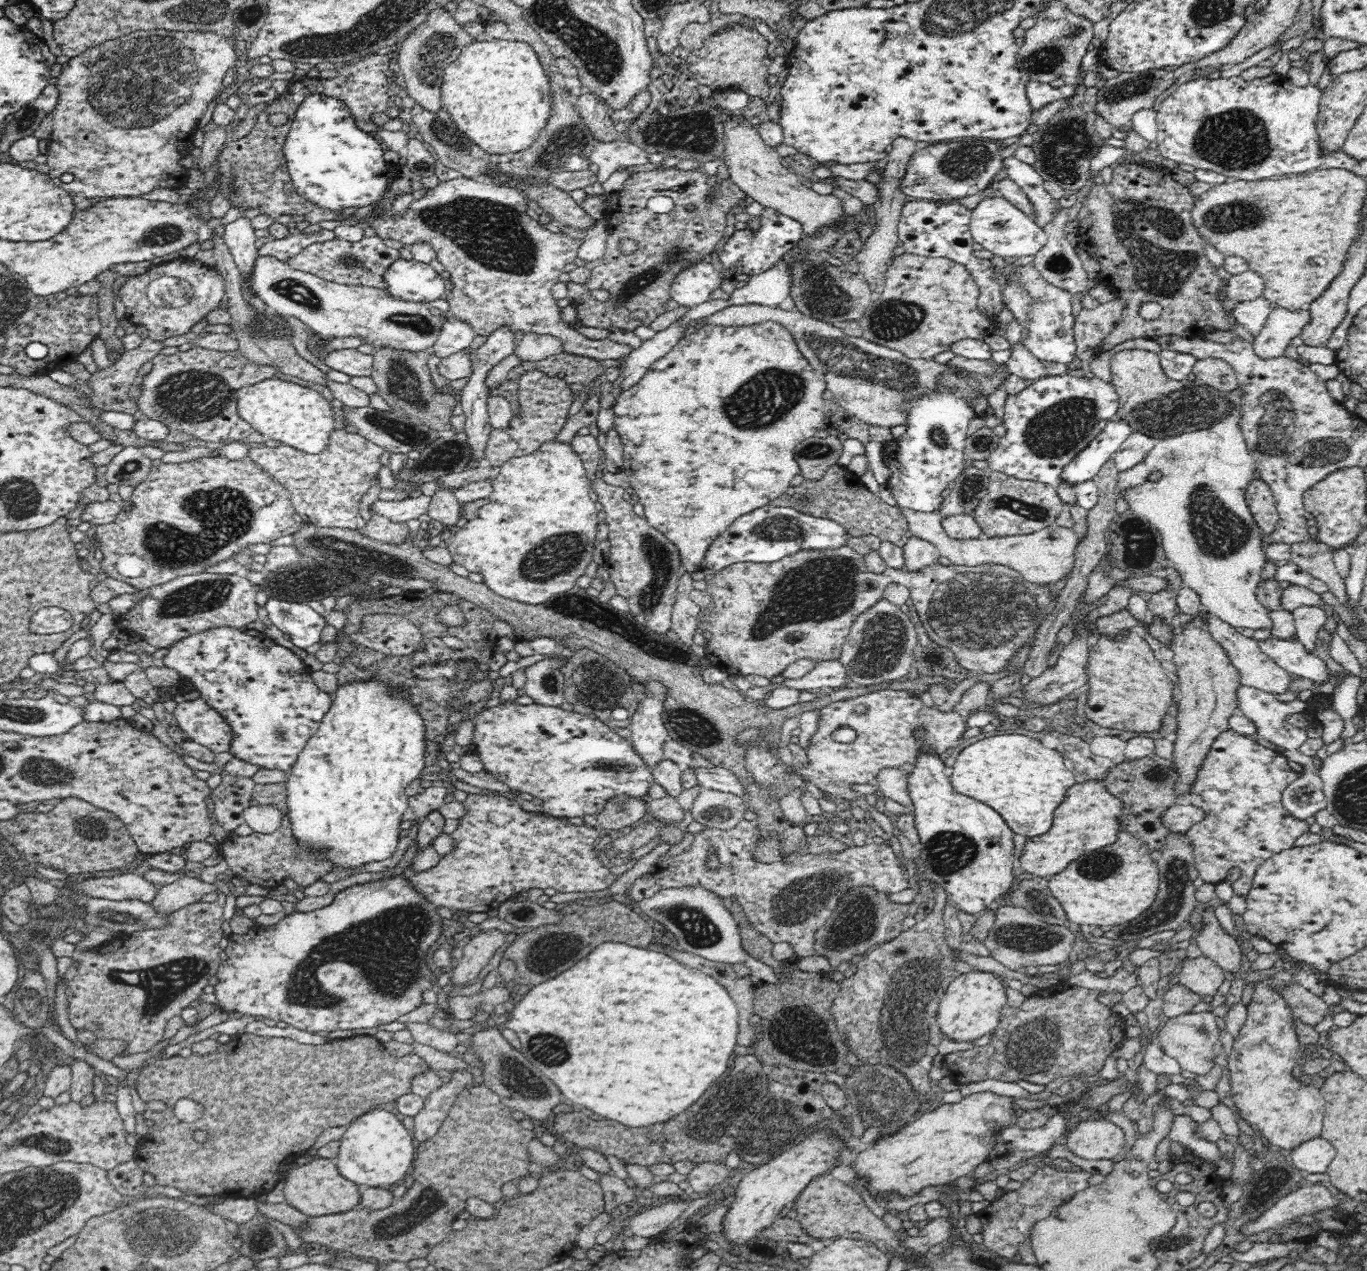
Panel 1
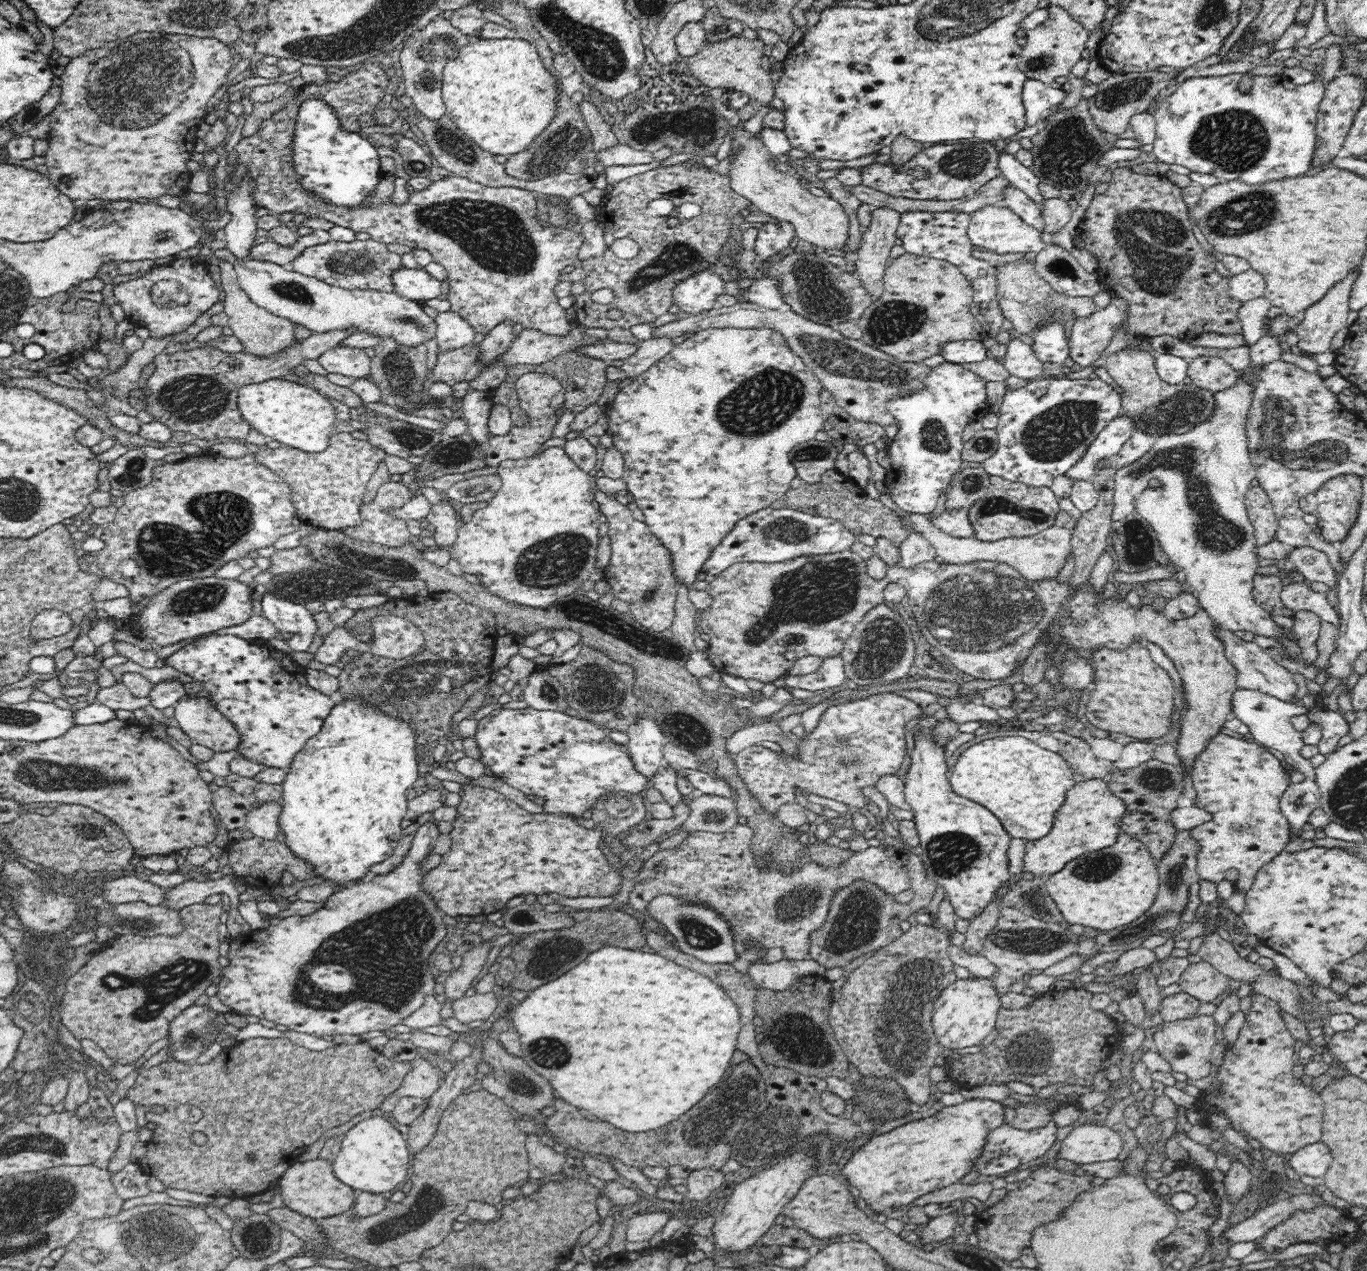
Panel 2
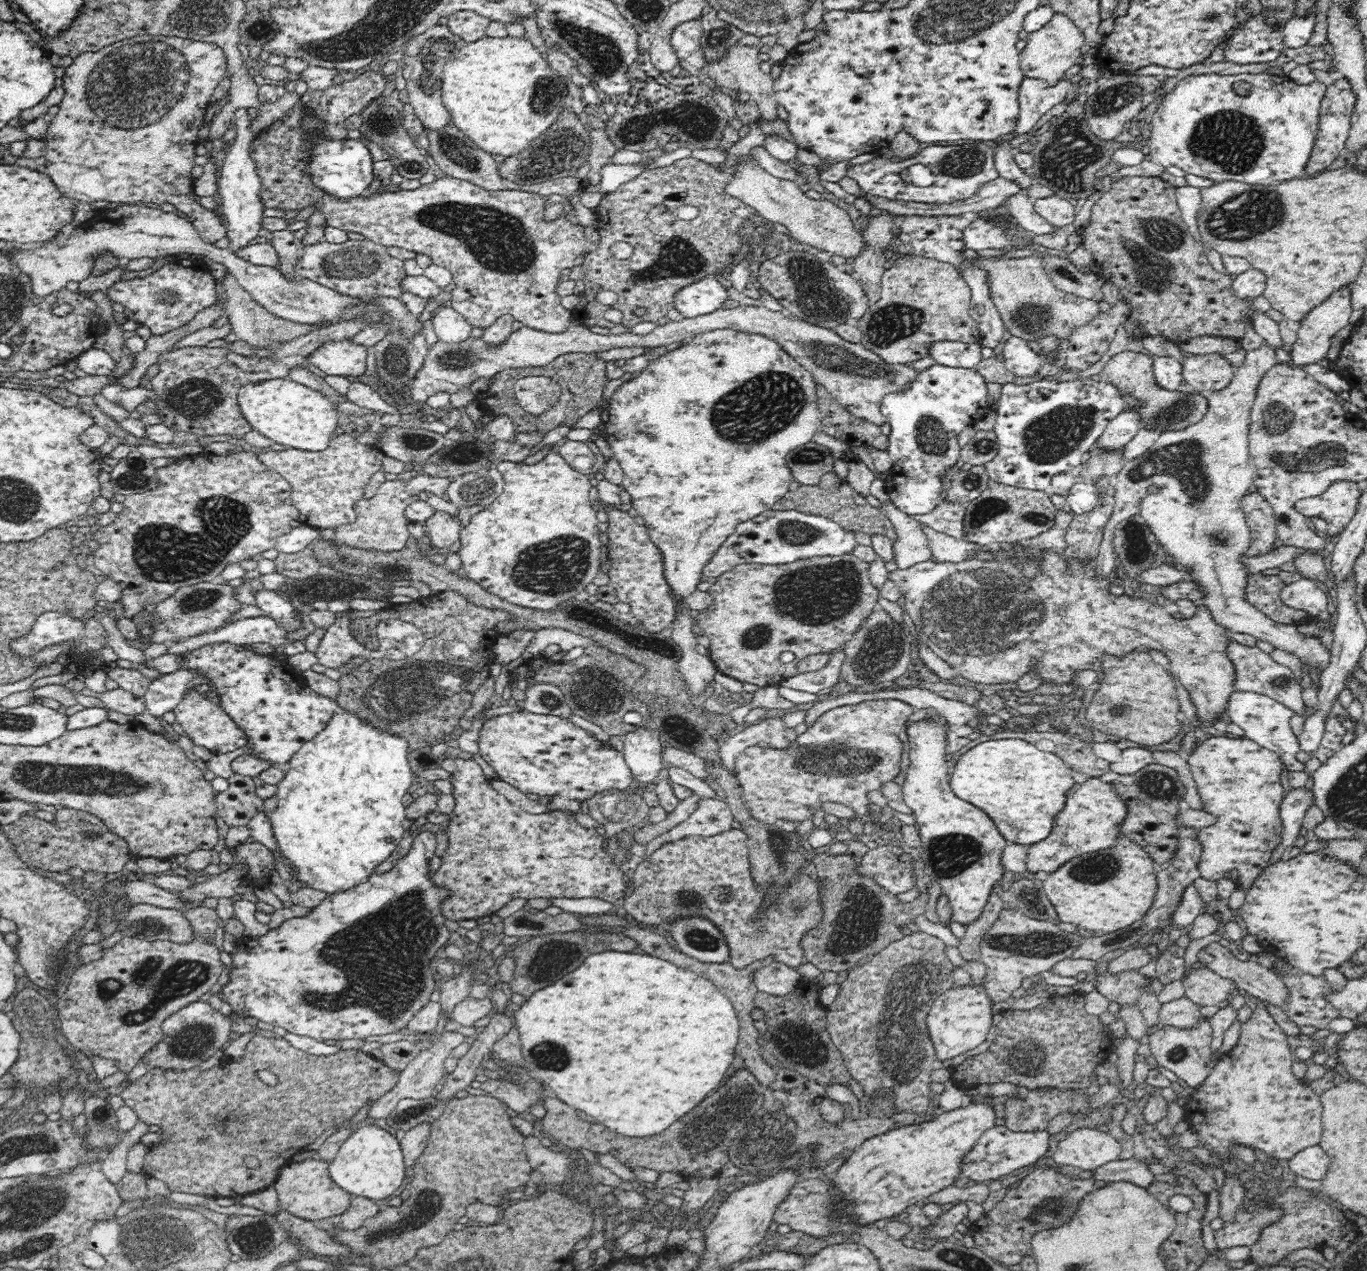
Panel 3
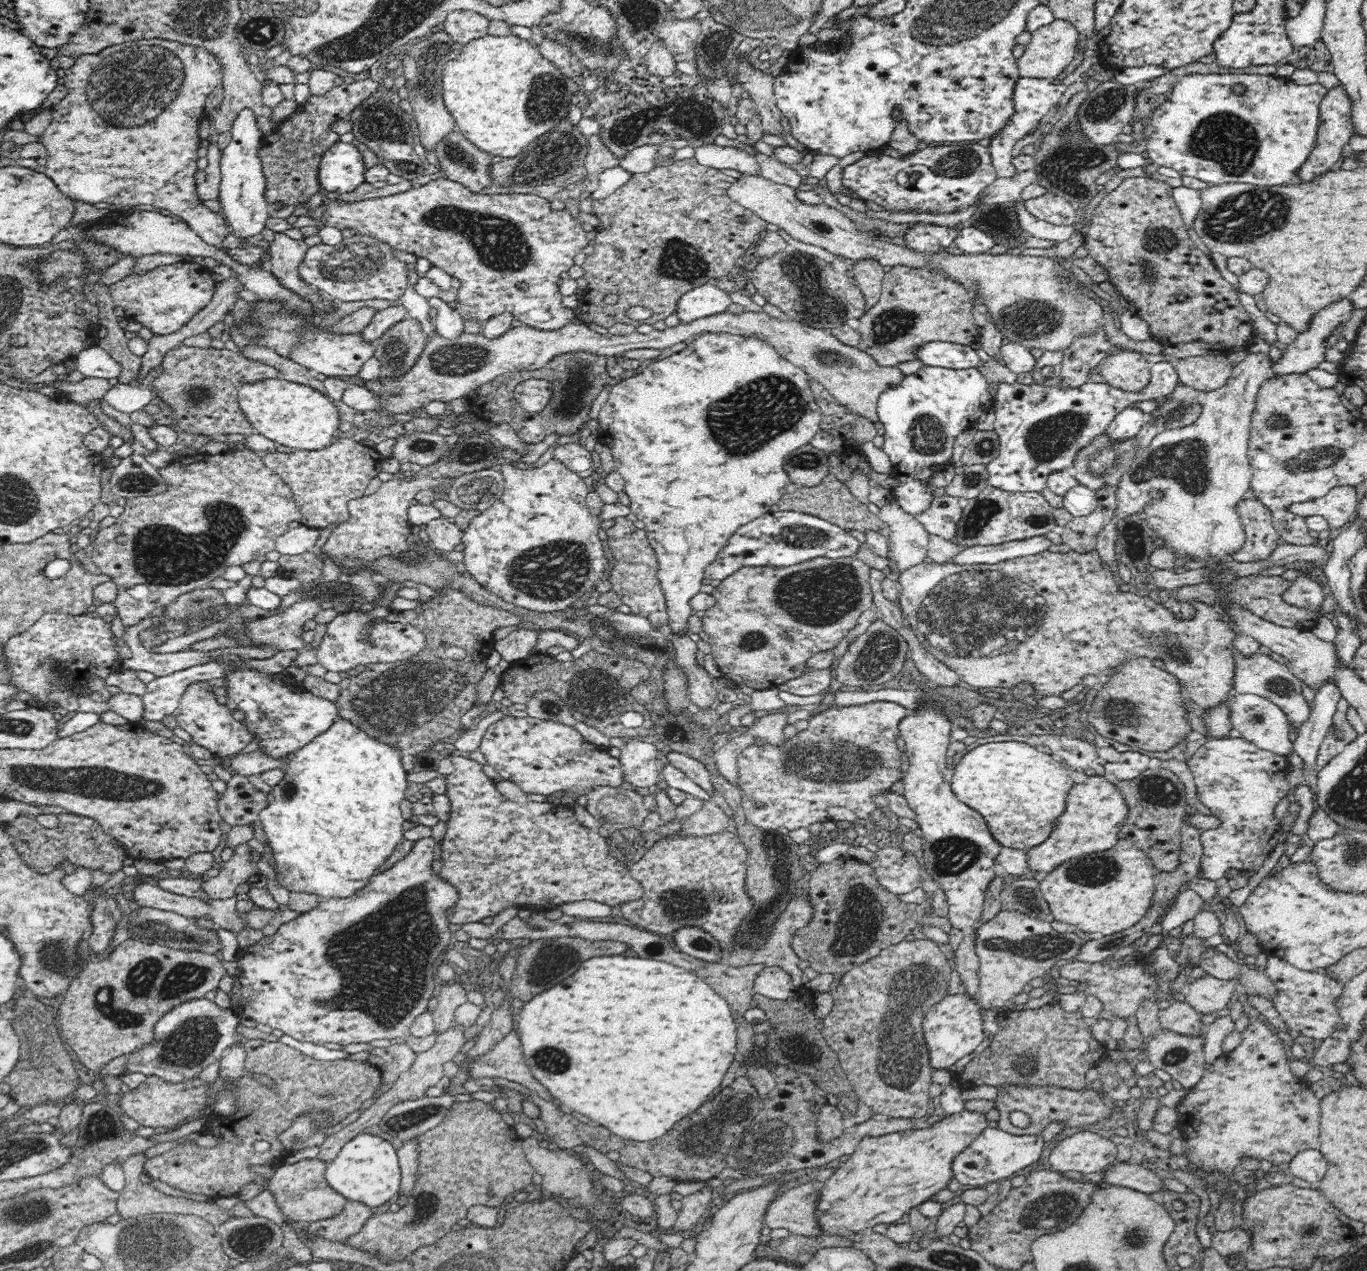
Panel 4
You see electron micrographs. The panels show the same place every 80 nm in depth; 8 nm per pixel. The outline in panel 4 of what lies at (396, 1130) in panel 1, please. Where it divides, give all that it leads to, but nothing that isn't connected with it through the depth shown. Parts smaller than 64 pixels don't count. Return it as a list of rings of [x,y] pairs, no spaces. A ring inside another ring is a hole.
[[[360,1134],[346,1143],[338,1156],[327,1163],[325,1170],[325,1179],[334,1191],[348,1202],[358,1202],[370,1209],[380,1207],[398,1195],[400,1178],[397,1151],[390,1142],[370,1134]]]

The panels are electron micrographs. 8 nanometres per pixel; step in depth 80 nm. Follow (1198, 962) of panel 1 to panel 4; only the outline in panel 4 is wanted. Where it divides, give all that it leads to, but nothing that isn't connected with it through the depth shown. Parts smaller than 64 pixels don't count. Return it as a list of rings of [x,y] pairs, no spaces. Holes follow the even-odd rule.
[[[1206,975],[1188,985],[1185,1002],[1202,1016],[1226,1012],[1230,998],[1240,990],[1240,978],[1222,980]]]

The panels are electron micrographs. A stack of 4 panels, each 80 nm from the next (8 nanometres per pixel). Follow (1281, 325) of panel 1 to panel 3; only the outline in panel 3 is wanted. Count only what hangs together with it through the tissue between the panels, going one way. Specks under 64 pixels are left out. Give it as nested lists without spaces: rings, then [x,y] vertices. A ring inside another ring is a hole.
[[[1266,344],[1248,351],[1244,362],[1235,368],[1230,385],[1223,390],[1212,392],[1206,398],[1206,414],[1200,422],[1184,430],[1161,432],[1144,454],[1126,460],[1122,470],[1113,478],[1115,504],[1109,521],[1118,524],[1136,515],[1143,517],[1169,558],[1188,566],[1193,580],[1206,590],[1206,598],[1201,604],[1208,608],[1218,625],[1226,631],[1230,630],[1230,633],[1250,634],[1257,640],[1272,645],[1274,650],[1286,651],[1298,657],[1302,666],[1308,667],[1309,674],[1311,671],[1322,674],[1328,668],[1332,655],[1331,650],[1328,650],[1317,636],[1304,635],[1294,626],[1280,625],[1245,600],[1246,576],[1249,574],[1240,560],[1250,546],[1250,529],[1246,524],[1241,502],[1248,494],[1255,474],[1249,453],[1251,410],[1262,378],[1276,362],[1278,360],[1271,345]],[[1150,486],[1158,486],[1158,493],[1148,494]]]

